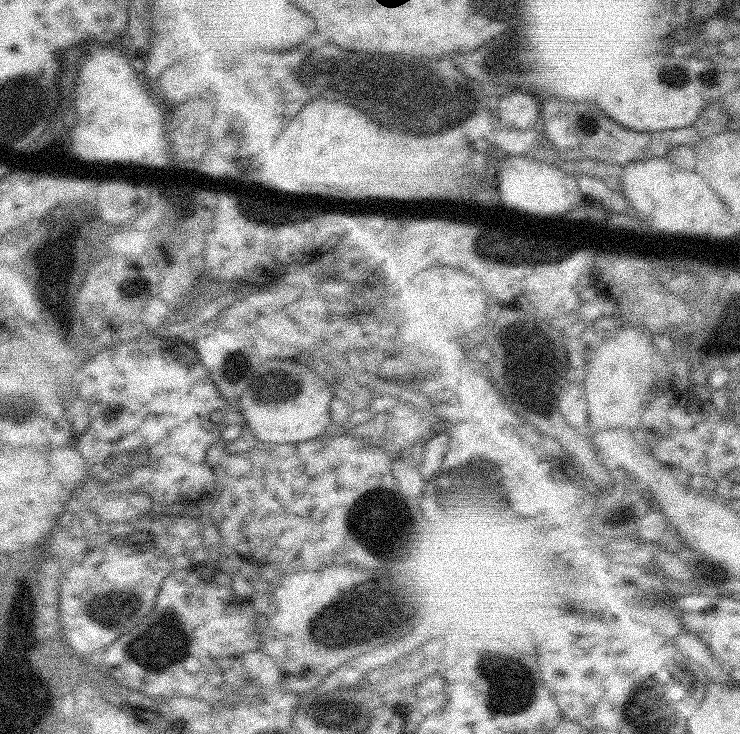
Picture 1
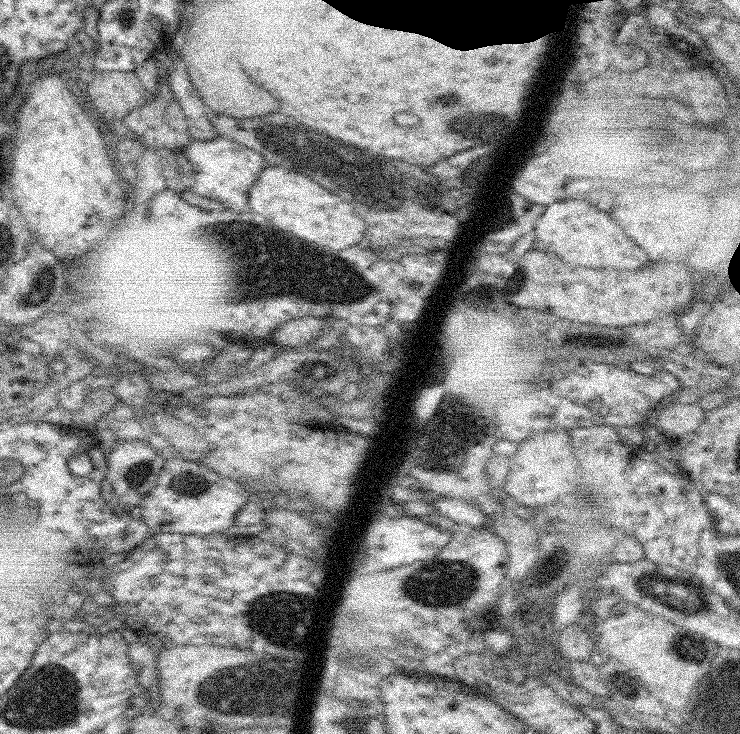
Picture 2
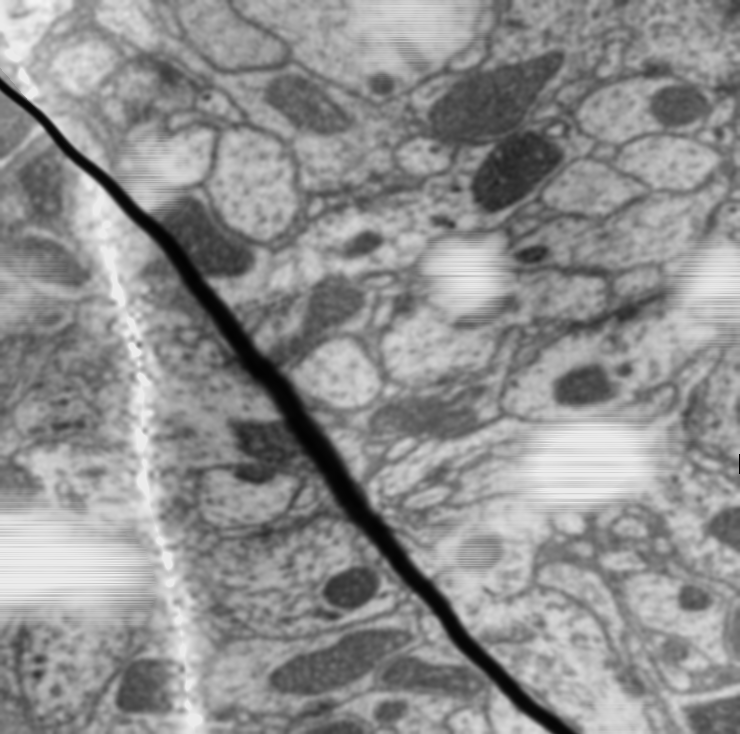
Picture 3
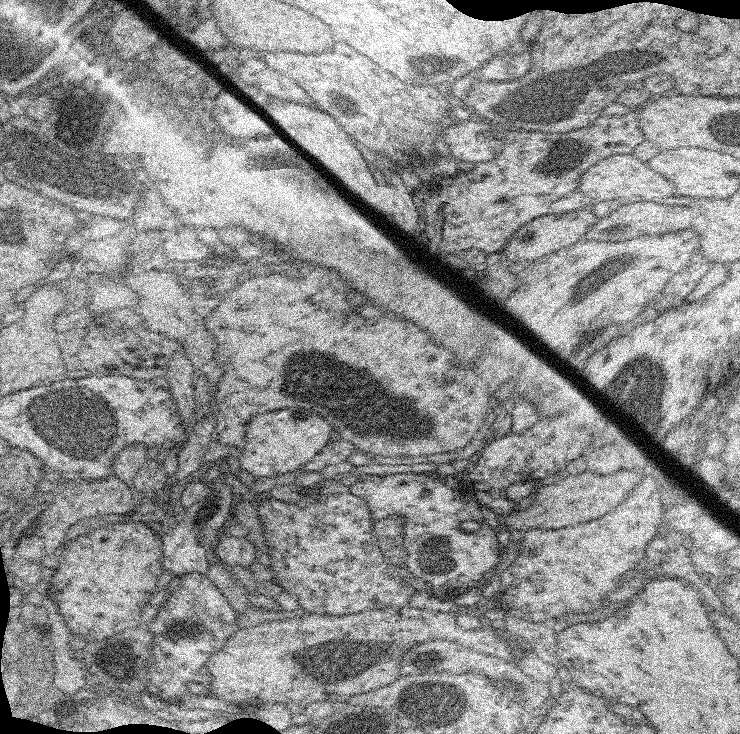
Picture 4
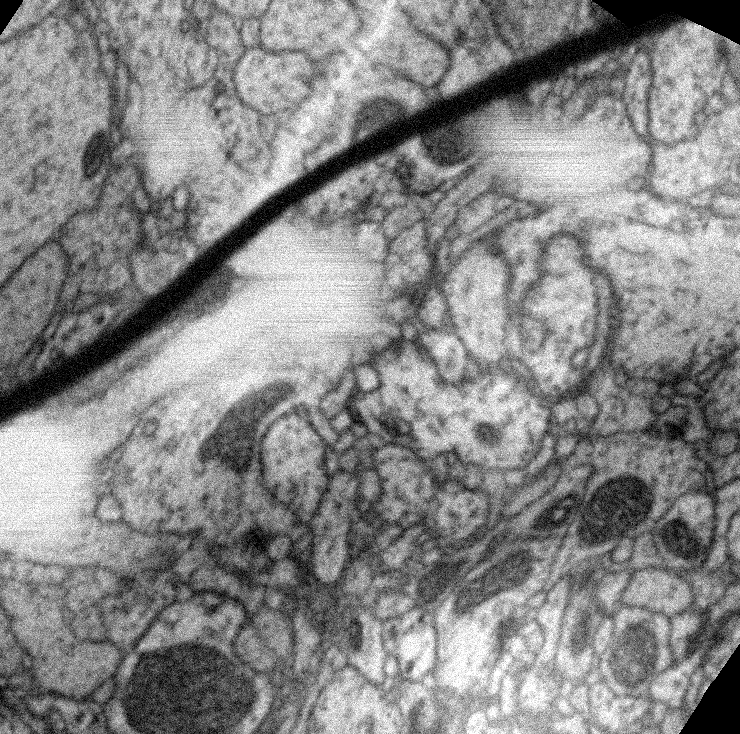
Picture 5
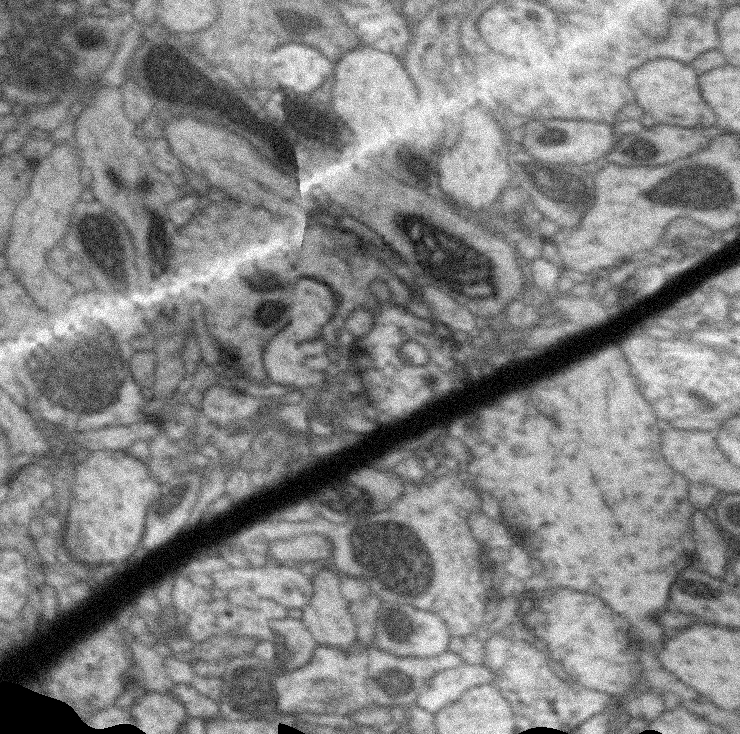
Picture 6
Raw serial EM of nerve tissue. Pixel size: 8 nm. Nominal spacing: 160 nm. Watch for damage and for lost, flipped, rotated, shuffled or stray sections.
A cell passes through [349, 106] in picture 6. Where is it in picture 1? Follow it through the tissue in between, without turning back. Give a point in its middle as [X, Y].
[326, 143]

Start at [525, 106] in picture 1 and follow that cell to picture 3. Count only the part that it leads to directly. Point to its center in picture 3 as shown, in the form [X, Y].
[422, 156]

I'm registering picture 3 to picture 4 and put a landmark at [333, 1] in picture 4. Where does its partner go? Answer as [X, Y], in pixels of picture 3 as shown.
[296, 27]

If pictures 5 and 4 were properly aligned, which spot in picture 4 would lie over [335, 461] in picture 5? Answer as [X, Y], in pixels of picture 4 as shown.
[297, 466]

